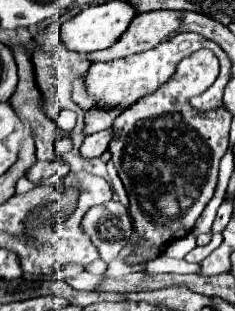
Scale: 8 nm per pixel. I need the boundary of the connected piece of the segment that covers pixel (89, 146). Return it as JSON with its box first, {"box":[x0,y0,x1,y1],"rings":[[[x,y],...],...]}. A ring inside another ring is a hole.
{"box":[80,130,112,158],"rings":[[[102,130],[102,132],[90,134],[90,136],[86,137],[84,140],[84,144],[80,146],[82,156],[86,156],[86,158],[100,156],[100,154],[102,154],[102,152],[108,148],[110,136],[112,136],[112,130]]]}

